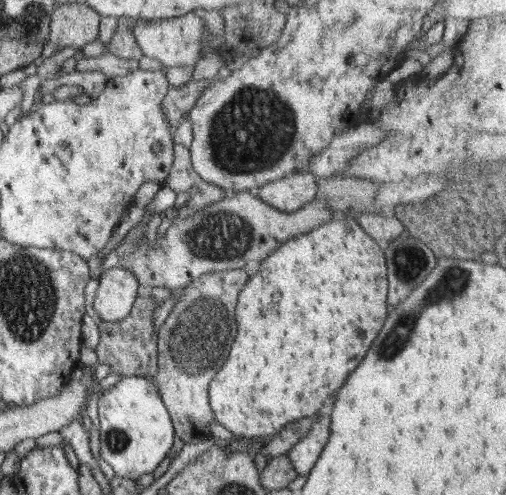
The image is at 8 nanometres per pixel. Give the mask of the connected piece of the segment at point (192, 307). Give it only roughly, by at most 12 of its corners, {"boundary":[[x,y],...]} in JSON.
{"boundary":[[248,275],[184,287],[153,379],[184,441],[212,437],[208,387],[237,335]]}

